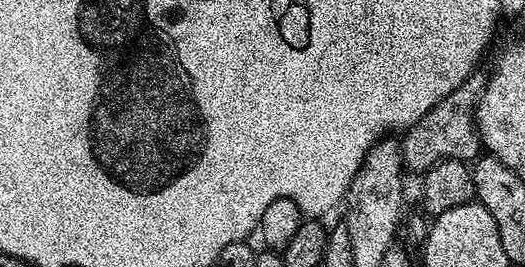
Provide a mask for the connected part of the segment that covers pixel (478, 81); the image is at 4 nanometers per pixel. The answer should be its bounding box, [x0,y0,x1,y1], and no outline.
[400,70,486,174]

